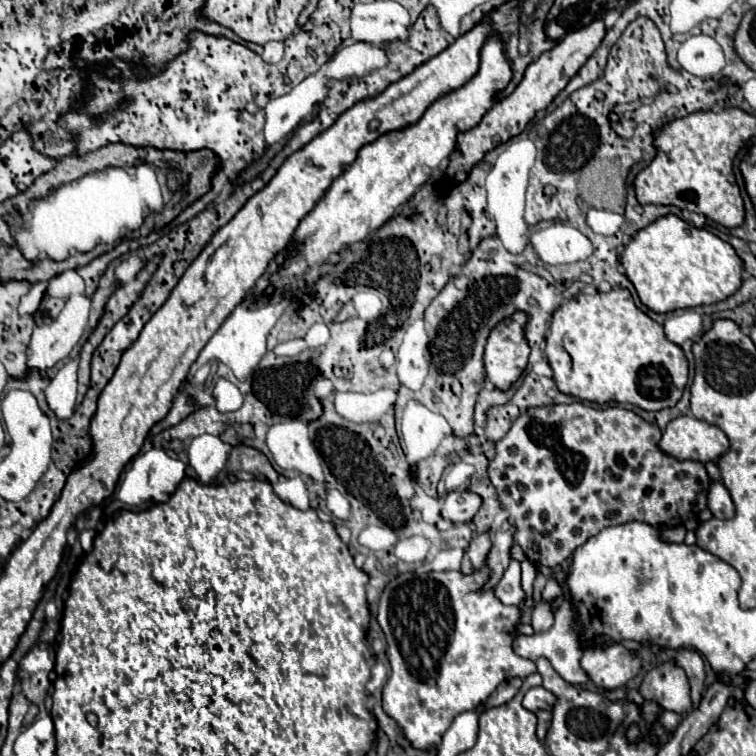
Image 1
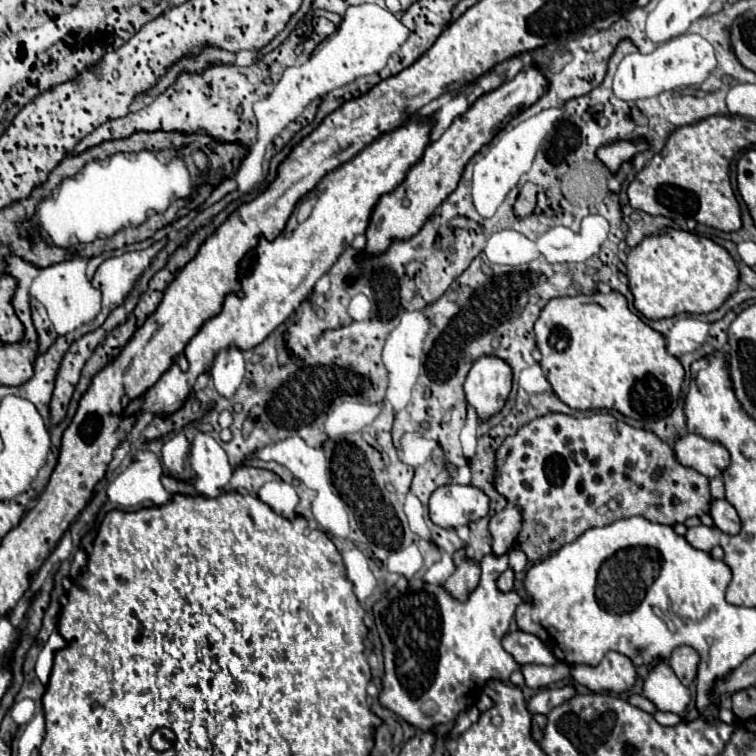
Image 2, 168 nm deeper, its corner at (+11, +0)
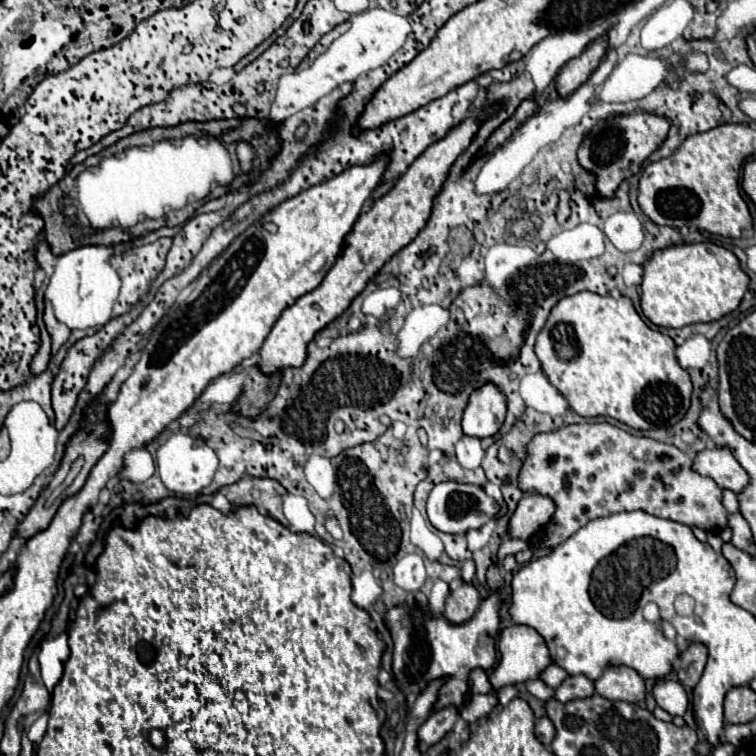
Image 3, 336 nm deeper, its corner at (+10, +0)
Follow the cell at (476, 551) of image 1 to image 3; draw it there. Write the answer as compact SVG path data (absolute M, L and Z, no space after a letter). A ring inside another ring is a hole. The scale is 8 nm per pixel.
M462 583L458 589L454 589L446 599L444 617L452 625L462 625L462 621L468 621L480 605L480 593L474 585Z

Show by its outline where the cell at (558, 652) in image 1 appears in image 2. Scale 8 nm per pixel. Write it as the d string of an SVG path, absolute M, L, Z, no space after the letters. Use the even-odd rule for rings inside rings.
M511 631L503 637L503 649L515 657L517 663L537 663L537 665L555 665L557 659L551 649L535 635Z

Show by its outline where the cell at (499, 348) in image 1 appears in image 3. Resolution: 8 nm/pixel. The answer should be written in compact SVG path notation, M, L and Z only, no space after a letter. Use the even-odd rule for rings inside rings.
M486 383L470 395L468 407L462 417L462 433L468 437L484 439L500 431L506 417L506 397L496 385Z

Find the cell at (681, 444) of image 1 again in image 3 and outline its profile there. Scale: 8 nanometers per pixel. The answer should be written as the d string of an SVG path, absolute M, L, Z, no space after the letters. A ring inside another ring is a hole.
M726 447L700 451L692 467L700 475L712 477L722 489L730 489L734 493L744 491L744 487L750 483L748 473L740 467L740 463L734 459L734 455Z

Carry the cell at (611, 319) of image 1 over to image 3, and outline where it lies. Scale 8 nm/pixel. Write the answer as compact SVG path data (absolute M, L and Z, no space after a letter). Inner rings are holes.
M582 291L558 301L536 339L536 357L544 375L566 397L578 415L612 417L640 431L672 427L686 415L690 407L690 375L678 365L674 349L676 343L668 335L650 329L636 313L628 297L614 299L610 295L602 297L590 291Z

